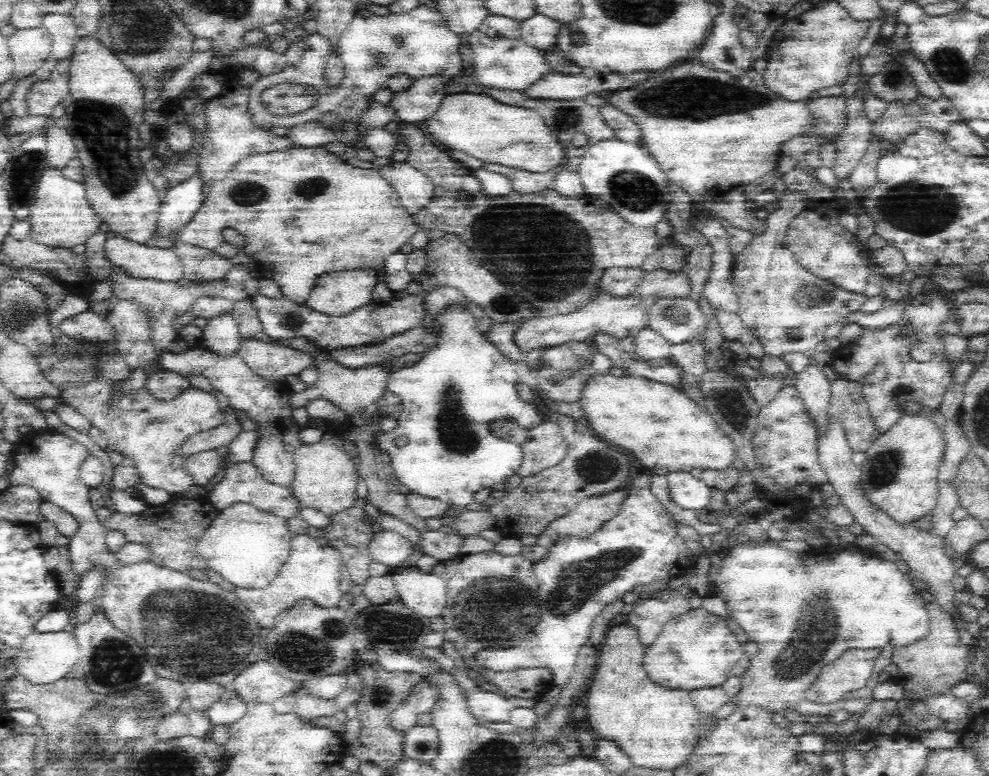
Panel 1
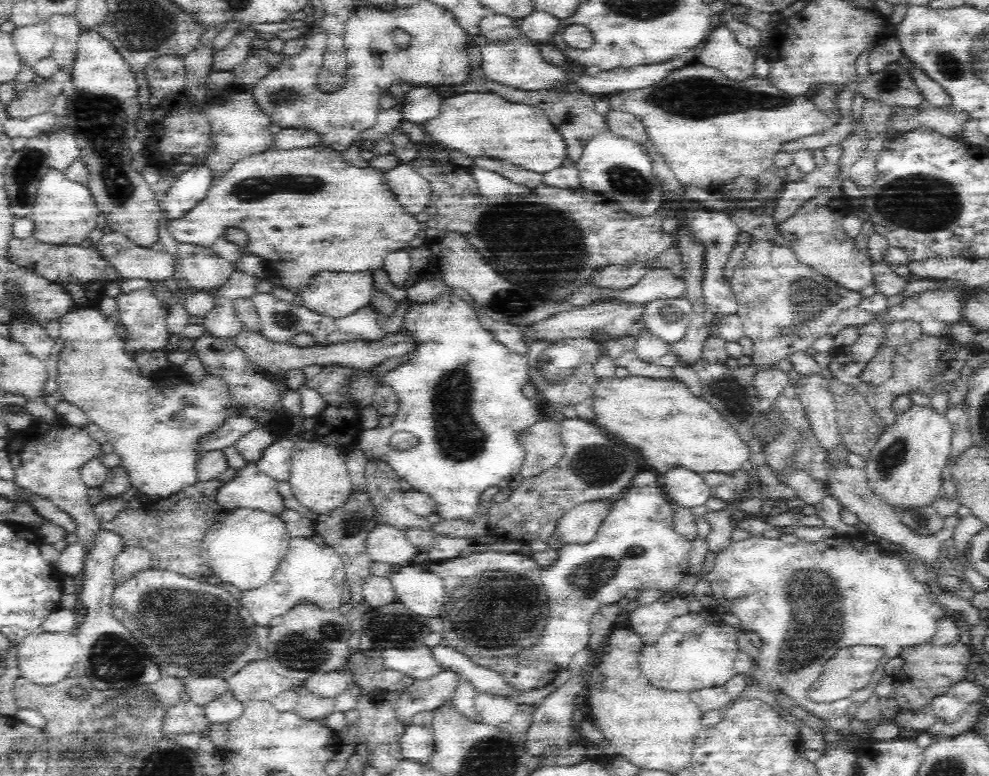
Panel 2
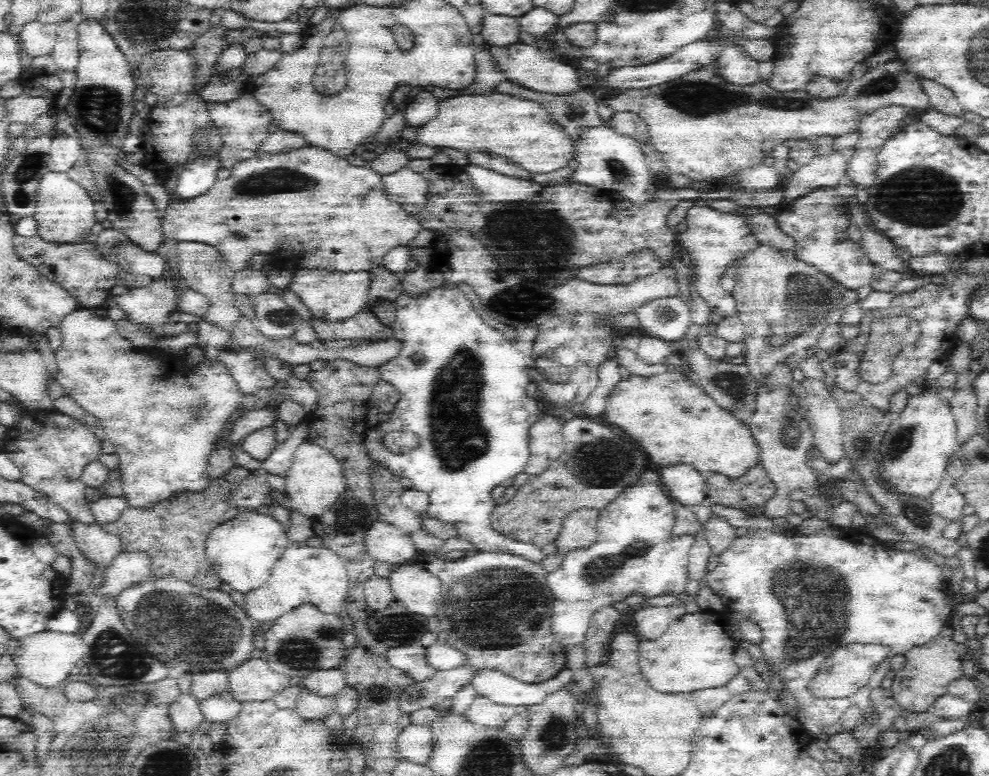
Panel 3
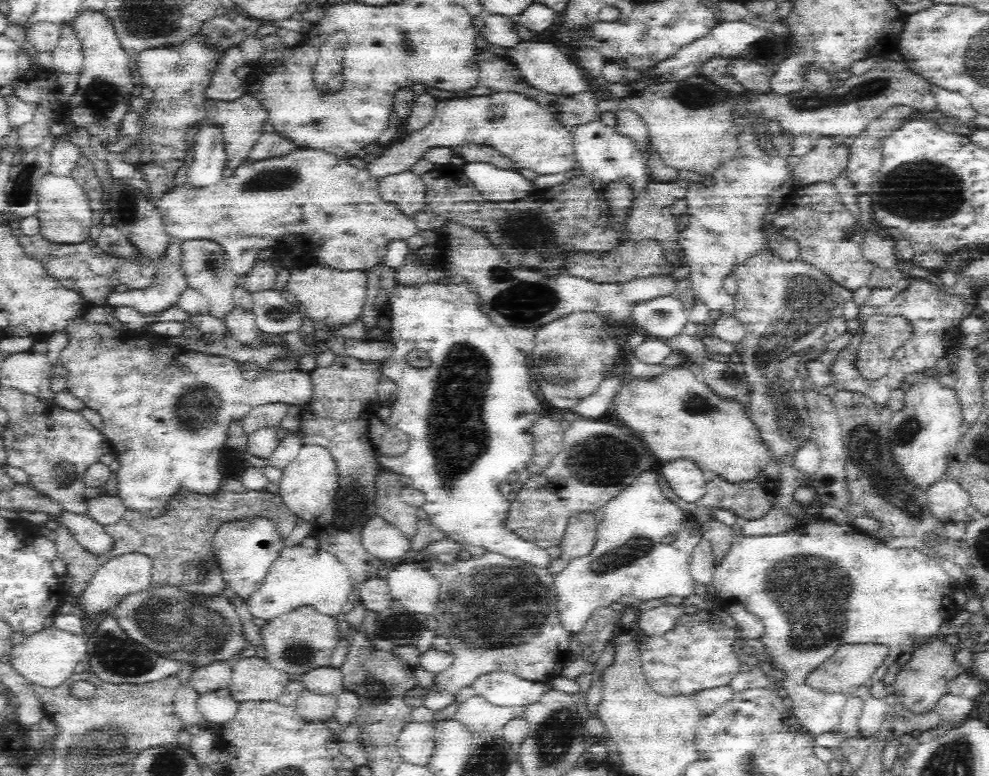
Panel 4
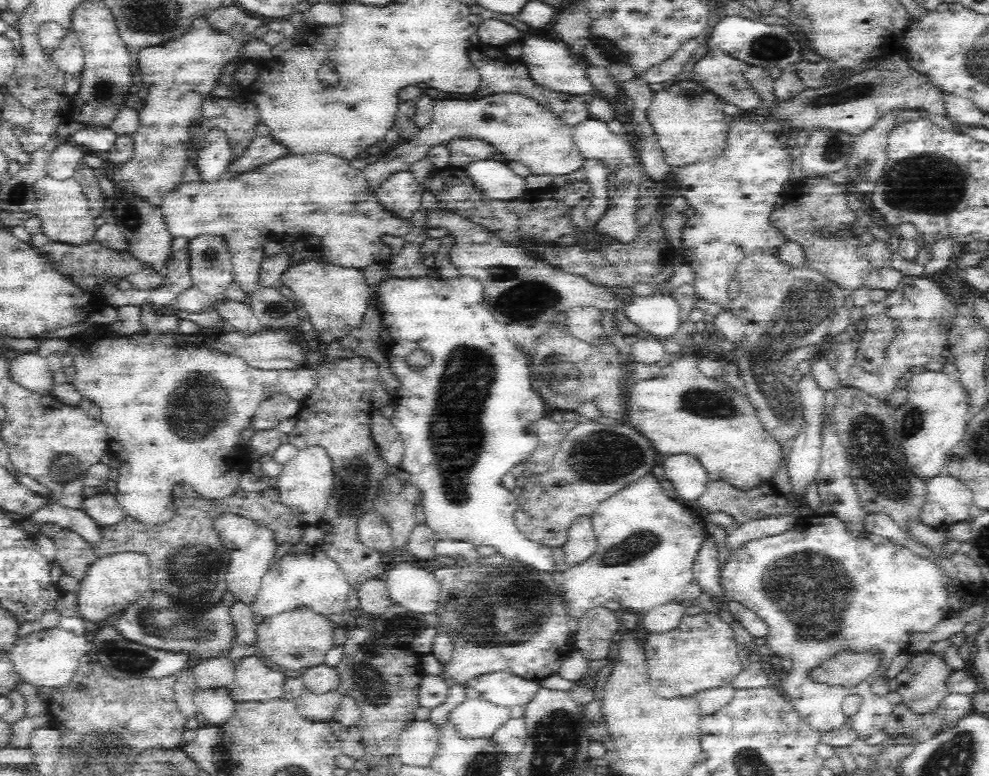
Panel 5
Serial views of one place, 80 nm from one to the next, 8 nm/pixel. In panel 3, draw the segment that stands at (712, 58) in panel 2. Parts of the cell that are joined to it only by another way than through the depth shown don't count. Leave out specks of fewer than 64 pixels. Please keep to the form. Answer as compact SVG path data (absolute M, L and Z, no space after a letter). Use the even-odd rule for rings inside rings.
M729 45L715 61L724 79L738 86L750 86L762 82L758 62L748 57L740 46Z

